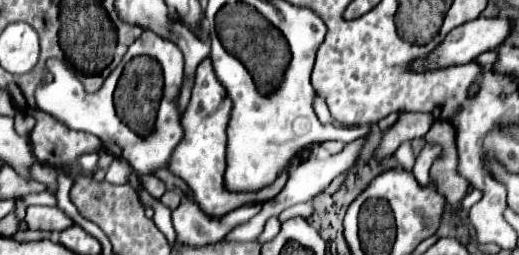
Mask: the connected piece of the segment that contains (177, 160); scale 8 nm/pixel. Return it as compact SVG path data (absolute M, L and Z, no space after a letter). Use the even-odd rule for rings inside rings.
M206 57L196 71L196 83L192 89L192 97L188 107L182 113L182 129L184 135L178 143L178 147L172 151L170 163L168 163L168 171L174 173L176 177L180 177L190 189L192 189L192 197L198 203L198 207L208 213L208 215L226 215L228 211L232 211L234 207L240 207L244 203L264 203L274 199L286 185L288 181L288 173L294 165L302 163L308 159L310 151L308 149L300 149L288 163L288 167L276 177L276 181L264 189L258 191L250 191L250 201L246 199L246 193L234 193L228 191L224 187L224 171L226 171L226 125L230 119L230 111L232 111L232 101L226 93L226 89L220 85L220 81L214 75L212 63Z

